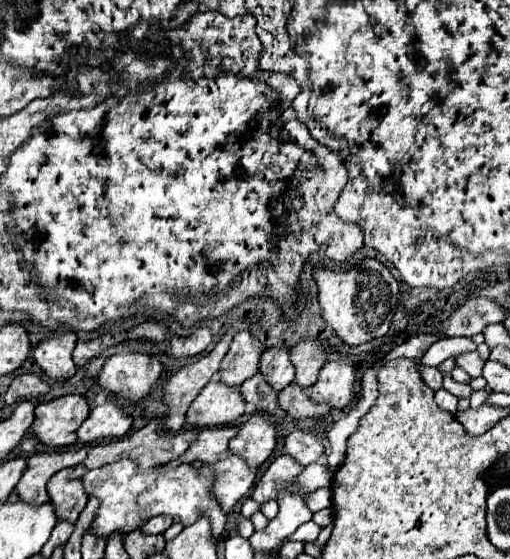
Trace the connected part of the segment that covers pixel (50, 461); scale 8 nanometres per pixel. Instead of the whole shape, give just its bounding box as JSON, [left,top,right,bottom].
[16,446,88,504]

